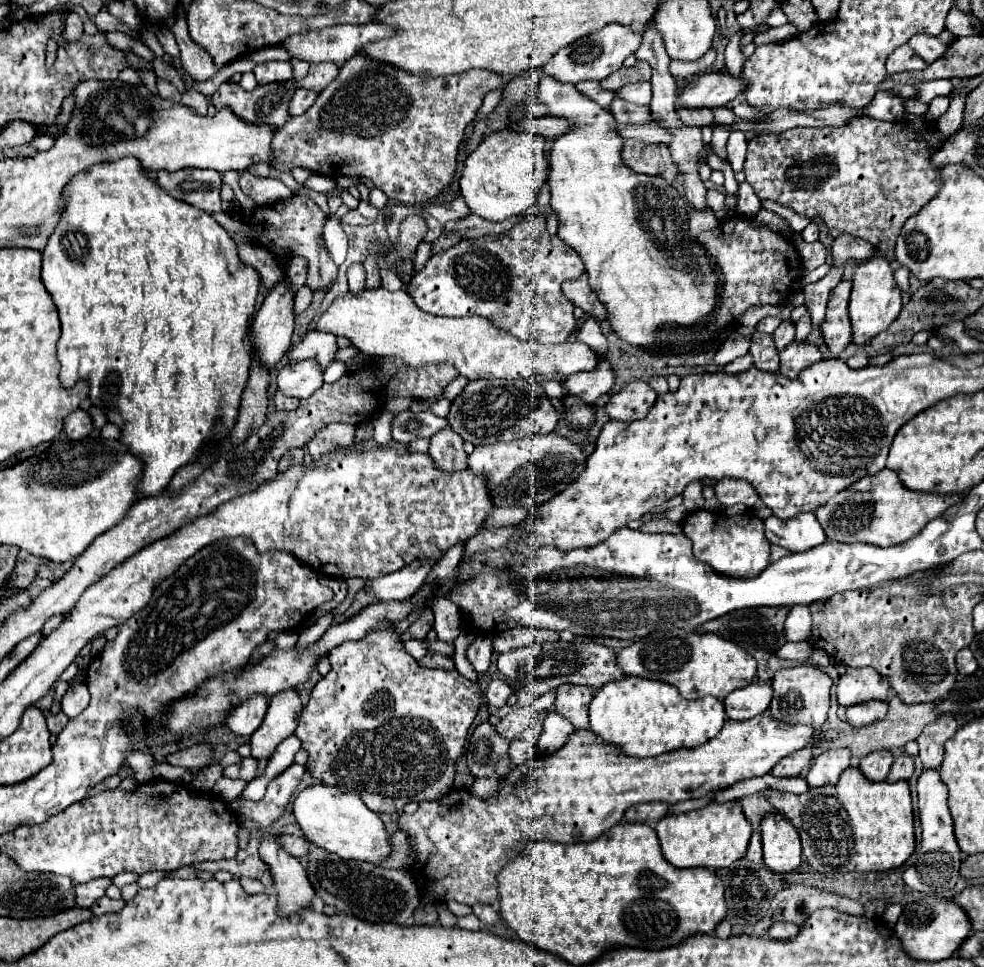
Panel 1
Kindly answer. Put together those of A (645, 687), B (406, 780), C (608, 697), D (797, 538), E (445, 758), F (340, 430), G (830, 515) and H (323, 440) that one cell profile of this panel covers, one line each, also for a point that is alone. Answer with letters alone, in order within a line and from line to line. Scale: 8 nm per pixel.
A C
B E
D
F H
G

